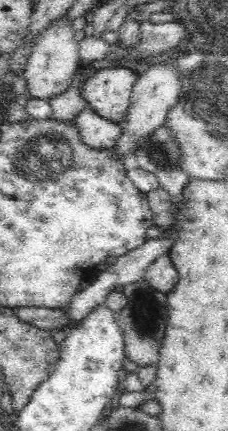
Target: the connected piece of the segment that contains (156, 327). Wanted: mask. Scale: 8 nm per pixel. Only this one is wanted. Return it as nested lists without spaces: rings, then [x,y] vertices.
[[[147,283],[126,284],[121,291],[128,298],[127,306],[116,314],[115,320],[119,326],[125,344],[125,358],[139,367],[157,367],[159,351],[164,341],[168,323],[168,313],[165,311],[165,293],[156,291]]]

